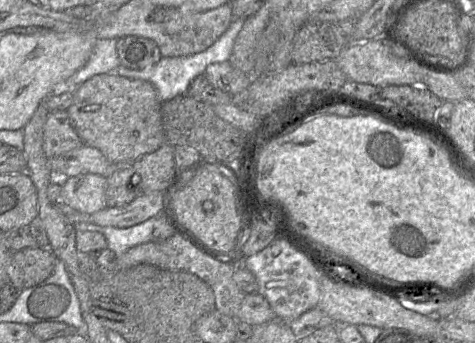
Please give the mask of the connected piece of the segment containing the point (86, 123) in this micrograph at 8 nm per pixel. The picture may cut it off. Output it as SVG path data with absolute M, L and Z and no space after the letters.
M116 73L95 75L74 91L72 105L67 109L71 124L85 145L95 147L116 166L131 165L165 143L161 118L161 99L155 86L145 80L120 76Z

